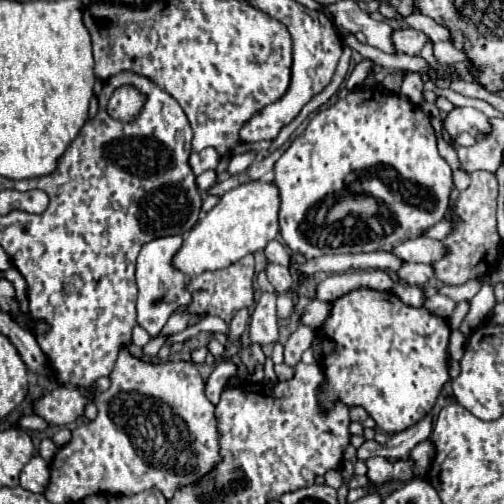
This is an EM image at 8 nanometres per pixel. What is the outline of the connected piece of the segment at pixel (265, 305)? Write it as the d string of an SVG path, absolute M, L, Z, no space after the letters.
M264 292L254 306L250 322L250 340L254 344L274 344L278 342L278 324L276 324L276 294Z

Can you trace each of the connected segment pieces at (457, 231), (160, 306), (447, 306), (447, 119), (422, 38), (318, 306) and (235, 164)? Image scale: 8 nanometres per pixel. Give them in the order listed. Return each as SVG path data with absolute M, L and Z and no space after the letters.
M472 172L472 182L466 190L454 188L450 194L450 206L446 210L446 222L454 226L454 230L442 240L446 246L444 258L432 262L434 274L440 282L448 286L464 284L472 278L482 278L490 272L490 262L486 260L488 246L502 246L500 234L496 230L496 198L498 198L498 180L490 172Z
M164 236L156 238L142 246L136 264L136 278L138 278L138 324L150 334L156 336L172 312L180 304L190 302L190 294L186 292L186 276L172 268L172 256L182 246L182 236Z
M434 294L430 298L424 300L424 306L430 314L438 316L438 318L444 318L444 320L450 320L450 314L454 314L454 308L456 308L456 302L448 296L442 296L442 294Z
M454 108L454 110L450 110L444 116L442 126L444 126L446 134L452 138L456 138L462 132L468 132L472 136L480 136L480 134L488 136L490 134L488 116L484 116L476 108Z
M398 28L398 30L392 30L394 48L400 54L410 54L410 56L420 54L420 50L426 44L426 40L428 40L428 36L424 32L414 30L414 28Z
M312 300L306 308L306 314L302 318L302 324L314 328L314 330L320 330L326 322L326 318L330 316L330 302L322 302L322 300Z
M246 152L246 154L240 154L240 156L232 156L232 160L228 164L228 174L234 176L234 174L244 172L252 164L254 158L256 158L256 152Z

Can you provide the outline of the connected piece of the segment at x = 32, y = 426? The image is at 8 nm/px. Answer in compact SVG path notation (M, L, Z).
M38 415L22 416L19 426L31 431L43 431L48 427L48 423Z

